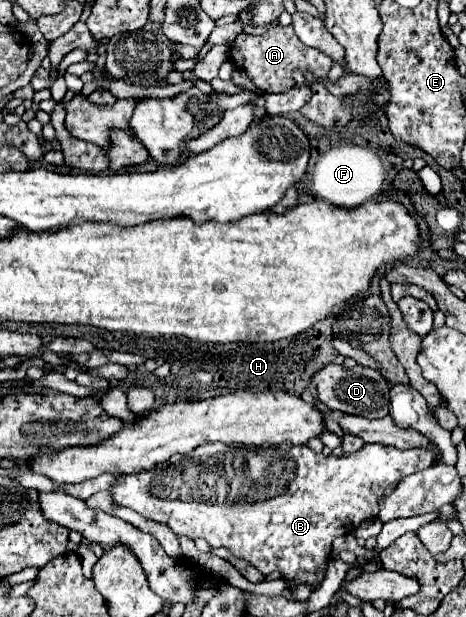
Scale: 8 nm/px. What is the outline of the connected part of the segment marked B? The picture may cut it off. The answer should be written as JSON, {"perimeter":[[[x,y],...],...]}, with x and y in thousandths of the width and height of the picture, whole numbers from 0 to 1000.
{"perimeter":[[[436,720],[427,726],[418,726],[414,733],[397,736],[397,739],[371,739],[363,749],[350,749],[341,755],[333,755],[324,765],[307,765],[298,771],[251,771],[247,781],[238,784],[238,807],[247,814],[247,820],[260,820],[260,823],[281,823],[290,830],[298,830],[303,836],[311,836],[315,843],[328,843],[328,846],[345,846],[345,849],[358,849],[380,869],[401,869],[410,875],[423,875],[423,872],[440,872],[457,888],[487,888],[504,904],[517,904],[534,914],[543,914],[547,921],[556,921],[569,934],[582,930],[582,927],[599,927],[607,937],[620,937],[620,940],[633,940],[637,947],[667,947],[672,956],[680,956],[693,943],[693,934],[697,934],[697,921],[702,921],[702,908],[710,901],[710,878],[723,872],[723,869],[740,869],[740,865],[753,865],[775,846],[792,843],[792,840],[805,840],[809,830],[813,830],[813,820],[809,820],[809,807],[822,804],[822,797],[835,797],[861,775],[869,775],[873,768],[886,768],[895,762],[912,762],[921,759],[929,749],[933,749],[933,733],[925,729],[912,729],[912,726],[878,726],[878,729],[856,729],[848,723],[822,723],[822,720],[783,720],[770,733],[758,733],[758,736],[736,736],[736,739],[693,739],[693,736],[680,736],[672,729],[663,729],[659,723],[642,720],[642,723],[624,723],[624,726],[607,726],[599,729],[594,736],[594,749],[586,752],[573,752],[564,759],[564,771],[556,778],[539,778],[534,768],[530,768],[530,742],[543,742],[547,733],[560,733],[552,726],[521,726],[521,723],[479,723],[479,720]]]}

